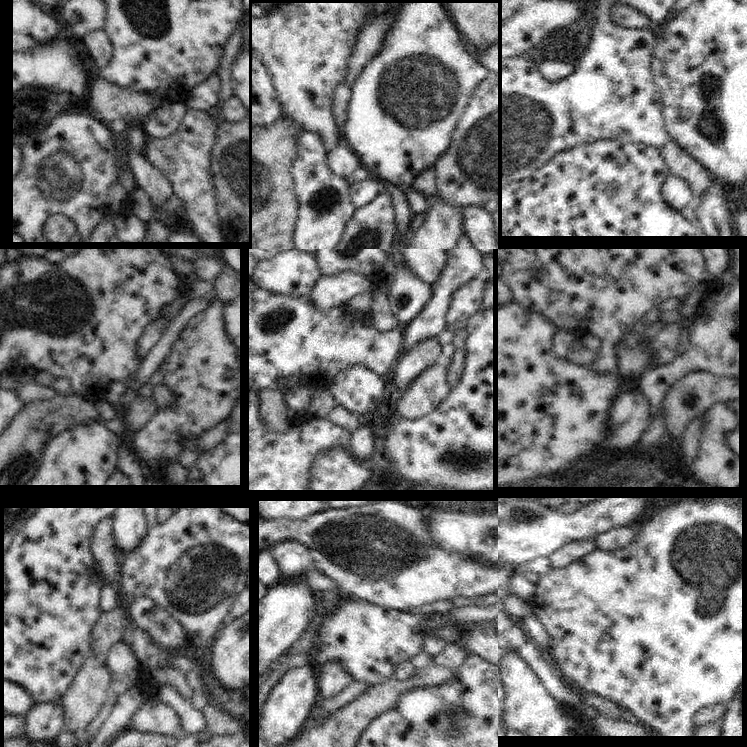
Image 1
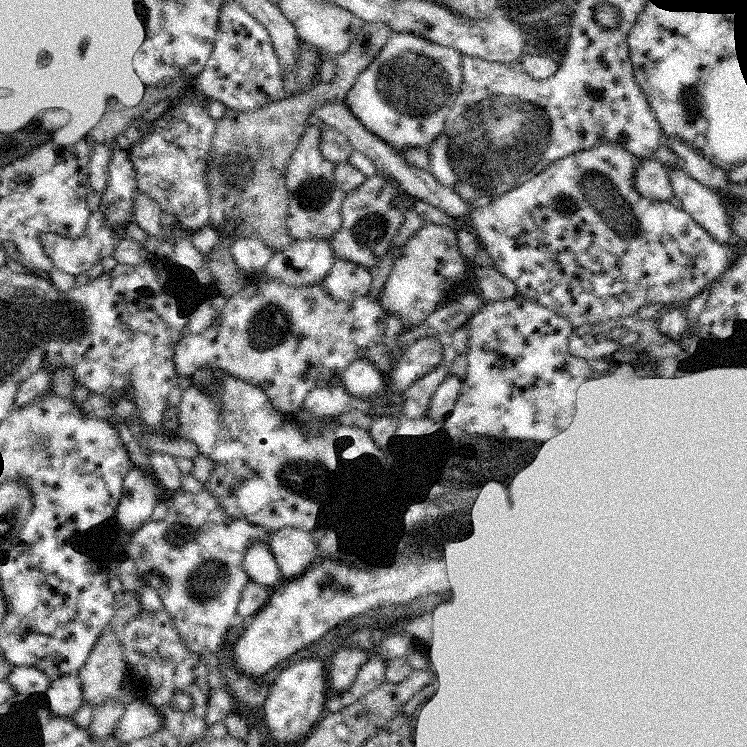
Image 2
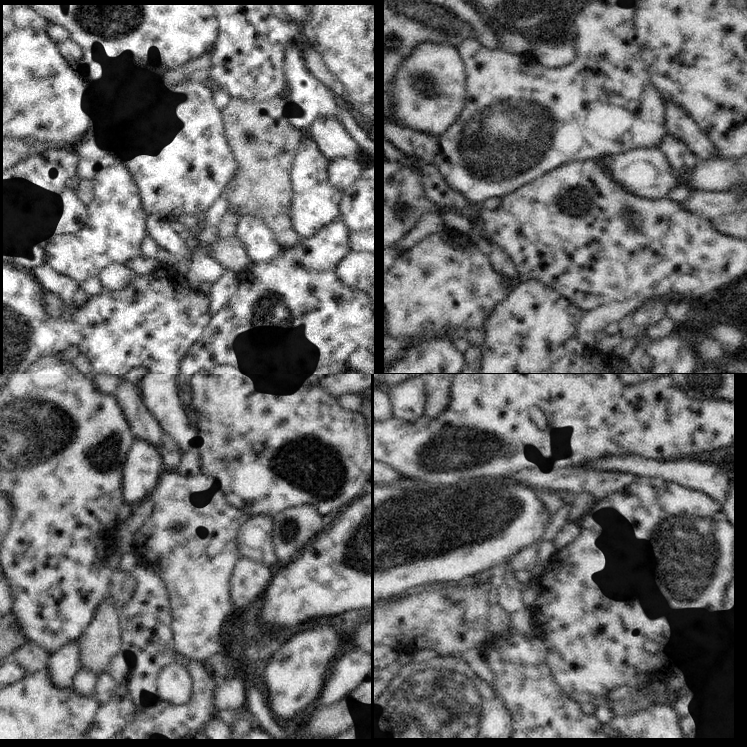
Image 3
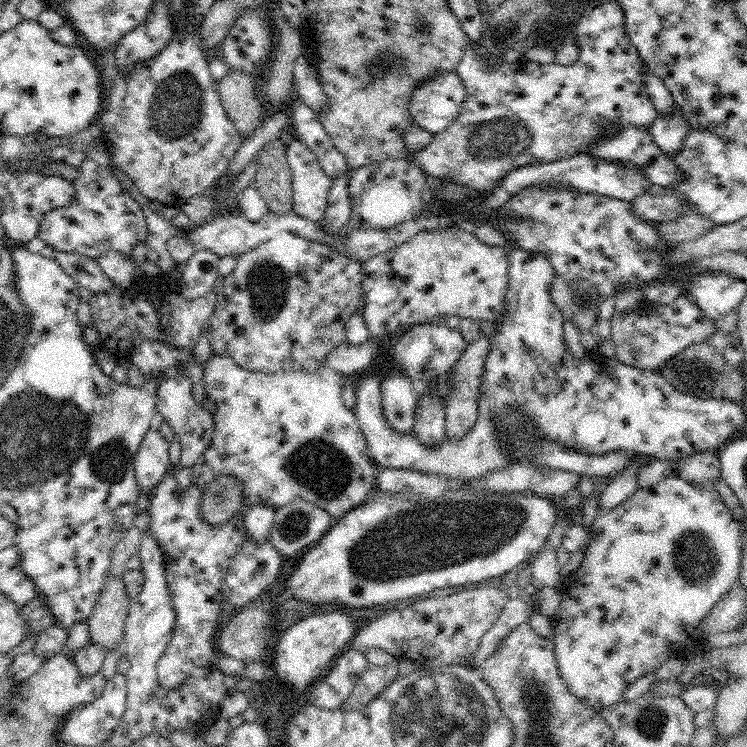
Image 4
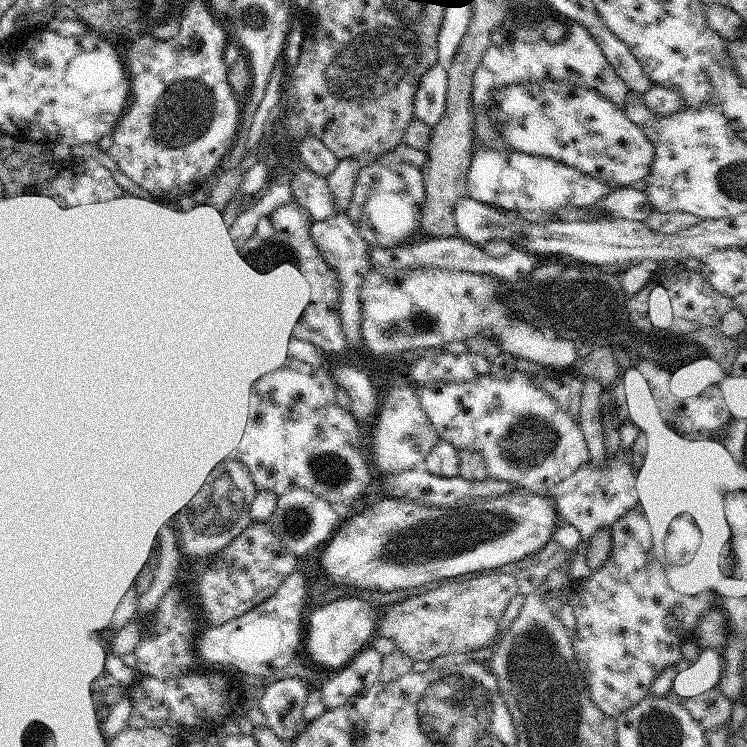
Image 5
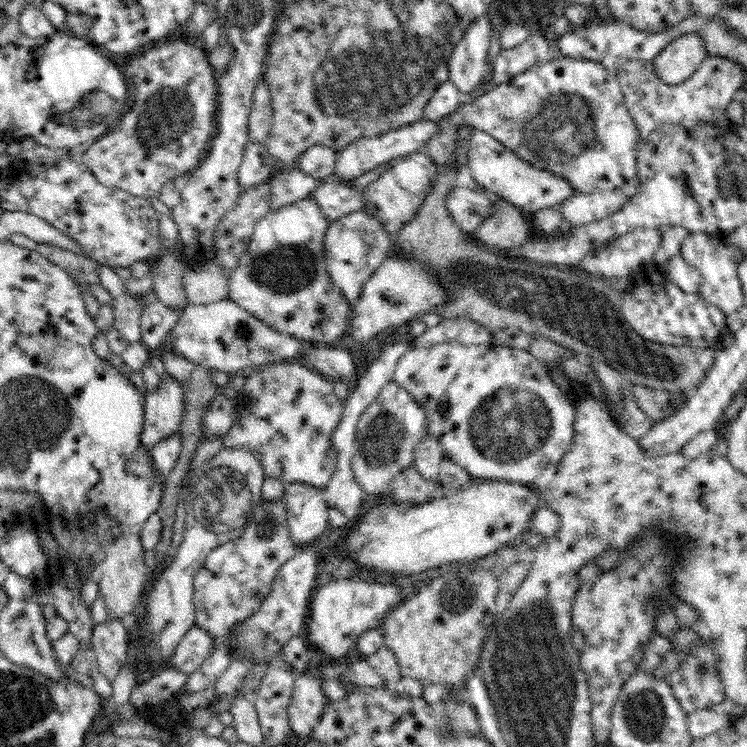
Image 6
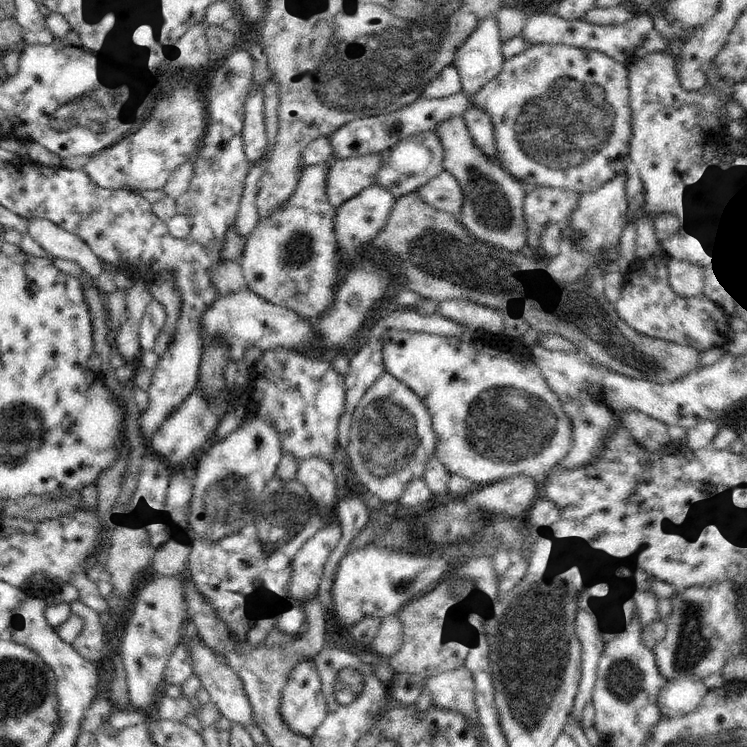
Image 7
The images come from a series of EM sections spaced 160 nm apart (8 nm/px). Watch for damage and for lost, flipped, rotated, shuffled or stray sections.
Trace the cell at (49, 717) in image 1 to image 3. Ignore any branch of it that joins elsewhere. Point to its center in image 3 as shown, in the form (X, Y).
(62, 666)

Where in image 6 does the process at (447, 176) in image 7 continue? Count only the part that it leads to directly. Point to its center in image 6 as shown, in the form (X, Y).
(470, 208)

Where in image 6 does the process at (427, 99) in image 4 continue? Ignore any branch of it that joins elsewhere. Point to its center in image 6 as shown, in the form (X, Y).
(448, 99)

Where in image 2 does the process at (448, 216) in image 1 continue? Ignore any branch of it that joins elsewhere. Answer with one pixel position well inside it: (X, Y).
(431, 271)

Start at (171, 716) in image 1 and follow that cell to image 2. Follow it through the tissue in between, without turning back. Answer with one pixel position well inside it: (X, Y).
(142, 719)

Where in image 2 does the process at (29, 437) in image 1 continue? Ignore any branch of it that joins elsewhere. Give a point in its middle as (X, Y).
(10, 507)

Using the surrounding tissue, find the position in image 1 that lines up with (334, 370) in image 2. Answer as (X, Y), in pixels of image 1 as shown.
(327, 361)

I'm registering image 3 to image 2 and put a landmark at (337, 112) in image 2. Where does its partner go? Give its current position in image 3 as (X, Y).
(339, 116)

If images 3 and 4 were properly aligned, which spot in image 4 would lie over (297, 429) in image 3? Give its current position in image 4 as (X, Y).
(298, 438)

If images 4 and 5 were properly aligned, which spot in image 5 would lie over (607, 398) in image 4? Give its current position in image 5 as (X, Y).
(616, 396)

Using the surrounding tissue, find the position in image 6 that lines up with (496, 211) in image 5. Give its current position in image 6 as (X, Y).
(499, 205)

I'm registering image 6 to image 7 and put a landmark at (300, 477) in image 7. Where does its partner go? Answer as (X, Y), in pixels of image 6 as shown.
(290, 483)

